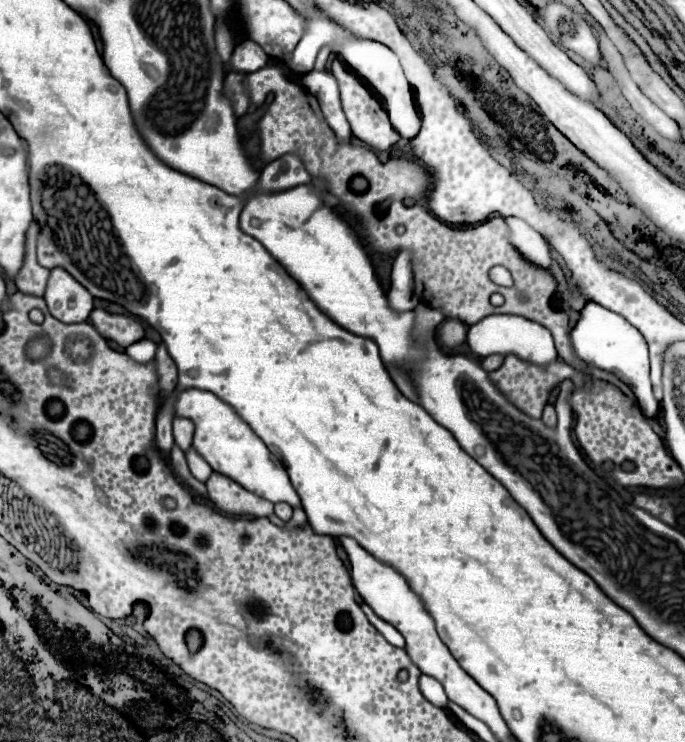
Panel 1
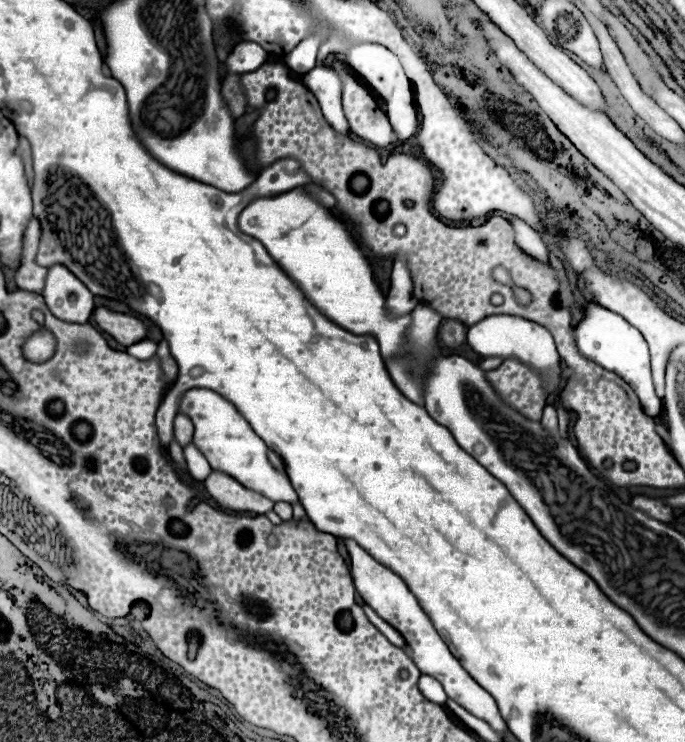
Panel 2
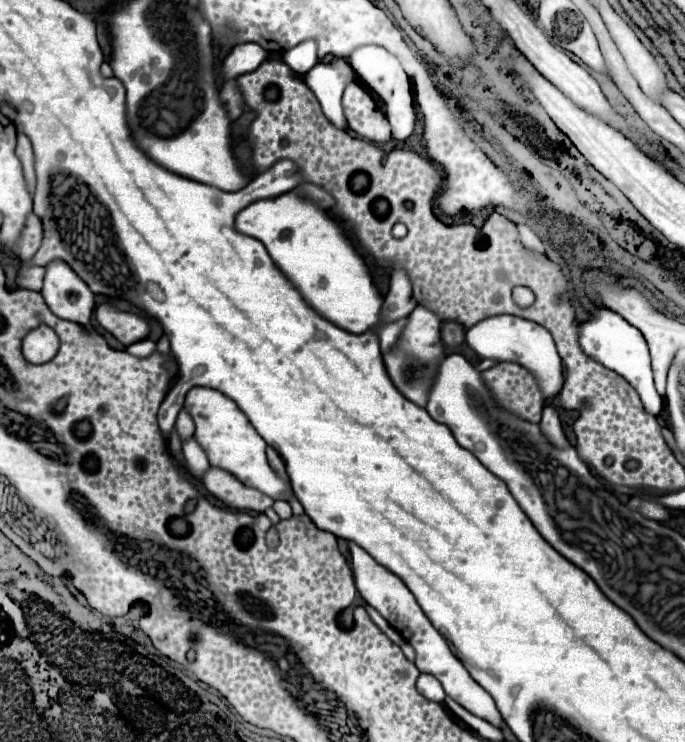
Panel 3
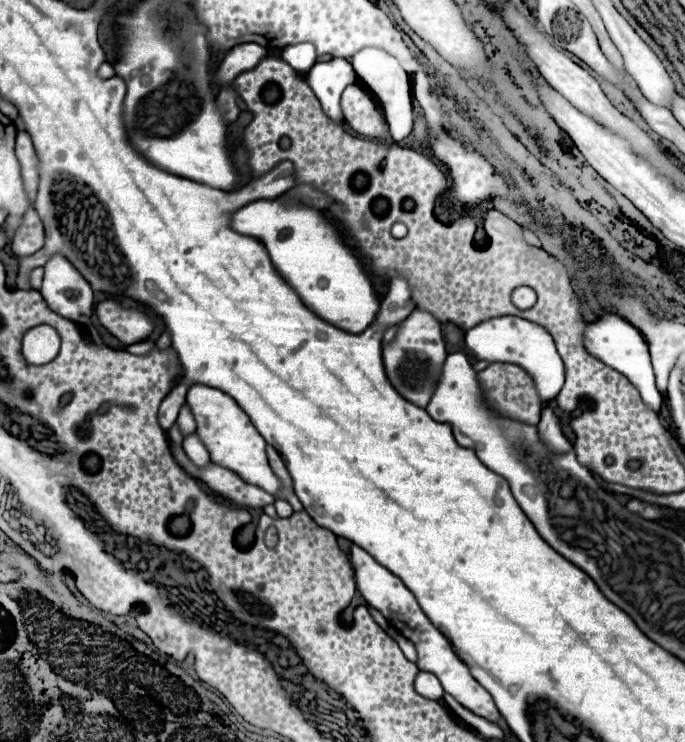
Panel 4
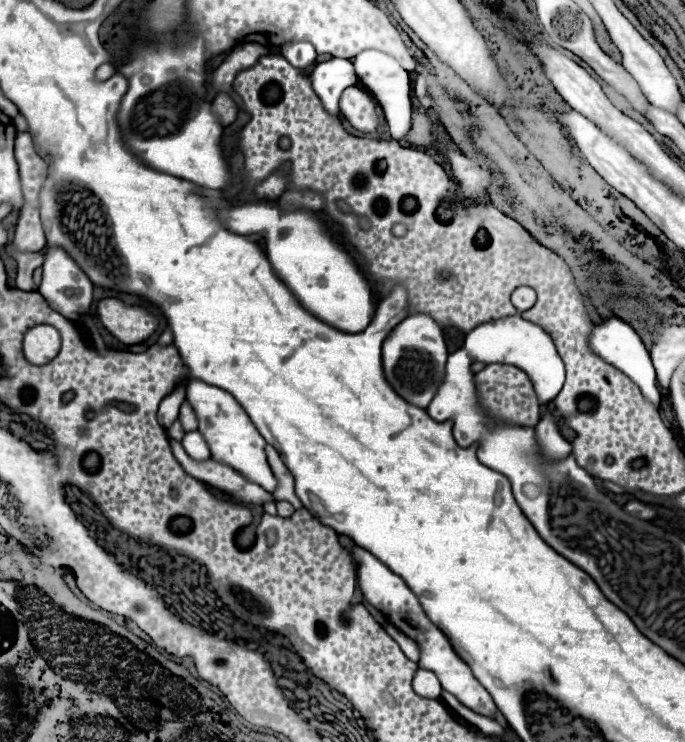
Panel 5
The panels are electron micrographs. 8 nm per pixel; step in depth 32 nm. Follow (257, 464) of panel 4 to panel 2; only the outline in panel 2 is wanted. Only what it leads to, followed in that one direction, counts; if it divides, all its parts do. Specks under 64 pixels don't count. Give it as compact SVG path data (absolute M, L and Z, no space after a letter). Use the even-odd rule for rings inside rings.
M192 388L186 394L182 394L178 414L186 414L188 418L192 418L192 422L196 426L194 444L206 456L206 460L210 462L210 466L214 470L220 470L220 472L232 476L246 488L252 488L254 492L258 492L274 502L278 502L278 500L288 502L288 504L298 502L298 496L296 496L288 476L270 464L266 444L256 436L256 432L250 428L250 424L236 412L236 408L228 400L224 400L222 396L218 396L212 390Z

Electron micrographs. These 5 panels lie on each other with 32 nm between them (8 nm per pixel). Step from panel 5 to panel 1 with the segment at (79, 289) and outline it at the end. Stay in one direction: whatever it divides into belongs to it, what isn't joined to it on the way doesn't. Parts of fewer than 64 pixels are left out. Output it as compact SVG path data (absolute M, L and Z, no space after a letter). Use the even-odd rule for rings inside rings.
M62 268L50 272L44 300L48 304L50 314L66 324L86 322L90 312L94 310L94 298L74 278L66 276Z

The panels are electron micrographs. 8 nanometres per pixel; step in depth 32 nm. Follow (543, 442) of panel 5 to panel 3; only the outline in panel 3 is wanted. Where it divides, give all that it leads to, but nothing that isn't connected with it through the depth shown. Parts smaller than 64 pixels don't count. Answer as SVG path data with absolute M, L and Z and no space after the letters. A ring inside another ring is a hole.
M546 406L546 408L544 408L542 420L540 420L540 428L542 428L542 432L548 436L548 440L557 448L569 446L568 440L566 437L563 437L559 415L556 414L556 410L554 410L552 406Z

